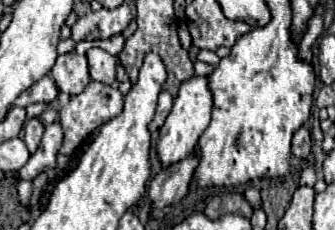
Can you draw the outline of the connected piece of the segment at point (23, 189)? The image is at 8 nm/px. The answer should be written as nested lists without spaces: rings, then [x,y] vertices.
[[[16,178],[16,188],[18,188],[18,198],[21,204],[28,207],[32,192],[32,182]]]

